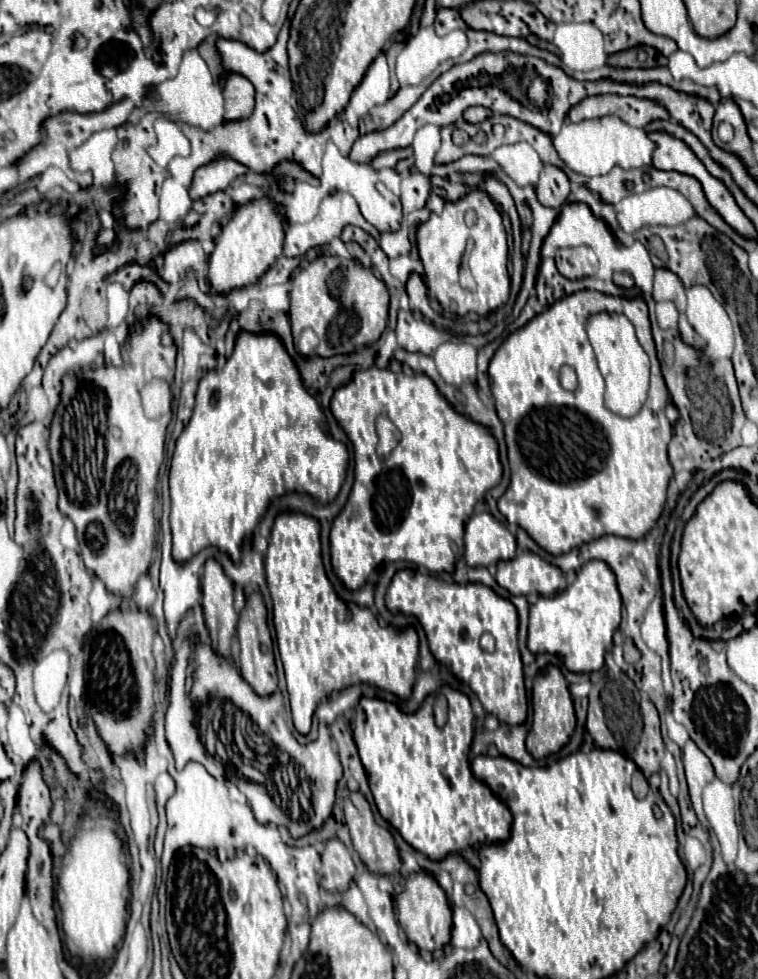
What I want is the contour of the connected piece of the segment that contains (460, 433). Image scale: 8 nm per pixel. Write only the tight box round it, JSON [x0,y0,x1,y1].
[330,366,502,590]

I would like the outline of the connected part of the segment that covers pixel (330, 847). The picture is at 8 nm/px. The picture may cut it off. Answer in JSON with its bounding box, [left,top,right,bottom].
[318,838,356,892]

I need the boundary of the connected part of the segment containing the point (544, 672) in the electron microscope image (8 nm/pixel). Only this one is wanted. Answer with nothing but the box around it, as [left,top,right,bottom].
[526,666,576,760]

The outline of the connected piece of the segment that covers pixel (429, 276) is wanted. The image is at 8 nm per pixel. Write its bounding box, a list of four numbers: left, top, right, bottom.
[418,188,508,316]

